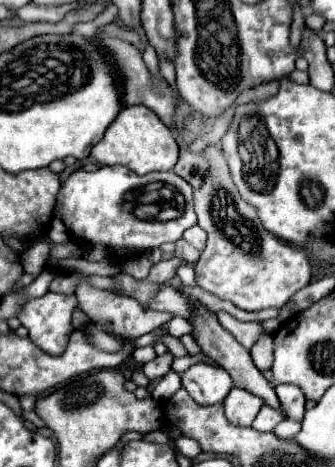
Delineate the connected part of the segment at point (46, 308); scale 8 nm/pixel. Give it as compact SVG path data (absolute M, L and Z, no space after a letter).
M45 294L41 298L29 300L17 318L29 330L33 344L49 354L61 354L73 330L71 314L75 308L75 296Z

